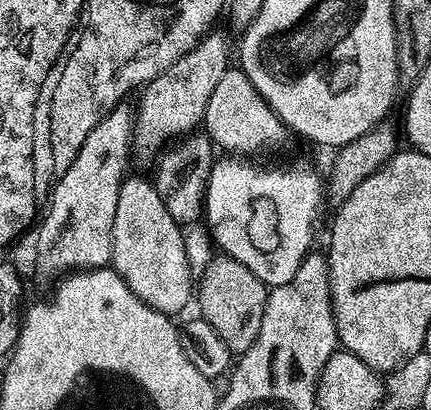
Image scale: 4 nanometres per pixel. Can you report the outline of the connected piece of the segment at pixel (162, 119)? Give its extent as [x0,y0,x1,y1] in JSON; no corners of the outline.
[133,30,231,157]

